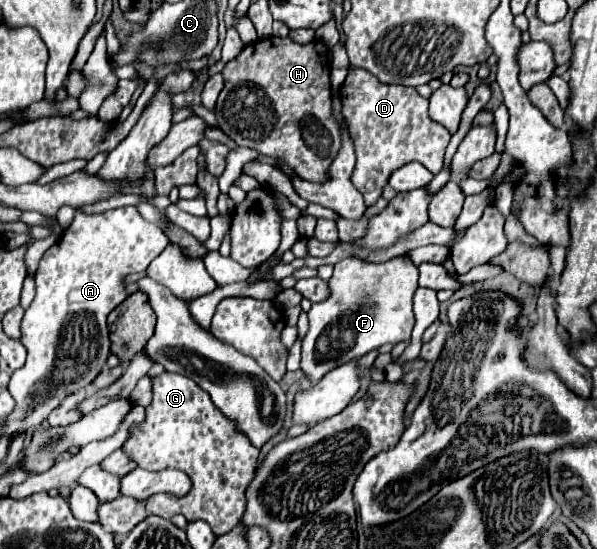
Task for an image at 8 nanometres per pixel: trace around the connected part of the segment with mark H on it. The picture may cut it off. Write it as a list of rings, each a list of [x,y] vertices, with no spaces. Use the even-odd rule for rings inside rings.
[[[260,39],[254,45],[242,49],[242,53],[226,63],[222,71],[226,85],[216,101],[218,127],[240,147],[250,147],[268,157],[284,159],[302,179],[326,181],[326,169],[342,147],[342,127],[332,113],[330,97],[330,63],[328,47],[318,41],[300,45],[290,39]]]

